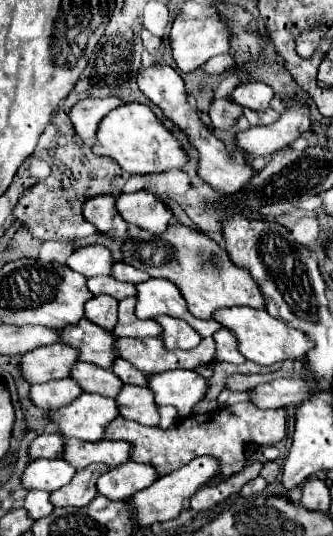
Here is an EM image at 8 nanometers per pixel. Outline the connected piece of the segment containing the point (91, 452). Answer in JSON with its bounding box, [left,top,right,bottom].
[63,439,133,469]

